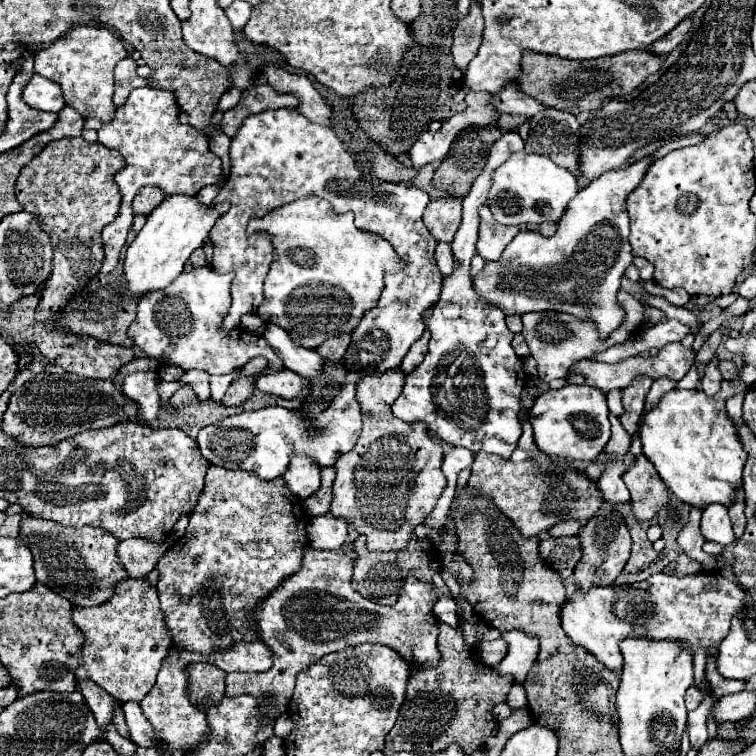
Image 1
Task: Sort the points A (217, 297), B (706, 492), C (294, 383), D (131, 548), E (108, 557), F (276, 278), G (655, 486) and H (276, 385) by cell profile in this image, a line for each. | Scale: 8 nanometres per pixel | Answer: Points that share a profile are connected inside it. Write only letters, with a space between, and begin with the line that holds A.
A
B
C H
D
E
F
G

